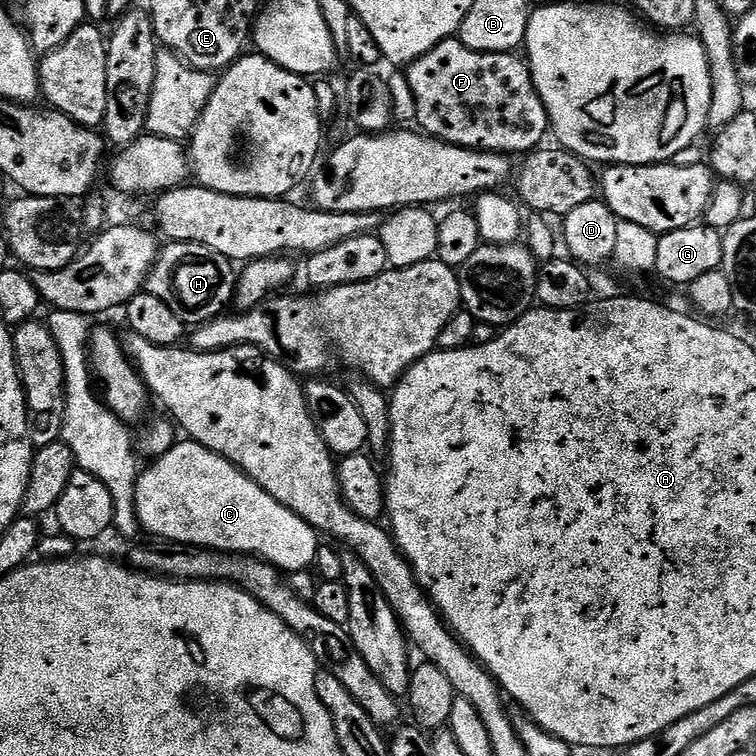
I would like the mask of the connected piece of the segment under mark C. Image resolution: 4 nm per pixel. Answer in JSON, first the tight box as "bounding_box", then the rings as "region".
{"bounding_box":[136,438,321,574],"region":[[[184,438],[165,456],[155,457],[149,464],[152,465],[136,477],[136,513],[141,529],[157,536],[157,541],[254,556],[284,574],[303,572],[315,565],[316,552],[321,546],[316,529],[282,506],[282,502],[270,498],[258,482],[249,478],[237,464],[214,454],[214,450],[202,446],[197,440]]]}

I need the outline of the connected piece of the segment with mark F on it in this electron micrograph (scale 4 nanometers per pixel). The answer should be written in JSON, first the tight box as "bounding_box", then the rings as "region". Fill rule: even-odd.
{"bounding_box":[406,38,550,154],"region":[[[459,38],[438,42],[438,46],[434,46],[434,50],[422,54],[422,58],[418,58],[414,63],[407,65],[406,68],[406,75],[410,89],[412,89],[414,94],[414,102],[416,103],[415,123],[417,125],[421,124],[419,127],[427,135],[438,140],[444,140],[447,144],[456,144],[459,148],[474,148],[481,152],[503,152],[505,154],[513,154],[512,152],[528,154],[533,150],[539,149],[545,143],[544,135],[547,137],[550,132],[546,106],[534,86],[527,63],[521,57],[519,60],[518,57],[519,55],[510,52],[479,52],[478,50],[470,50]]]}

